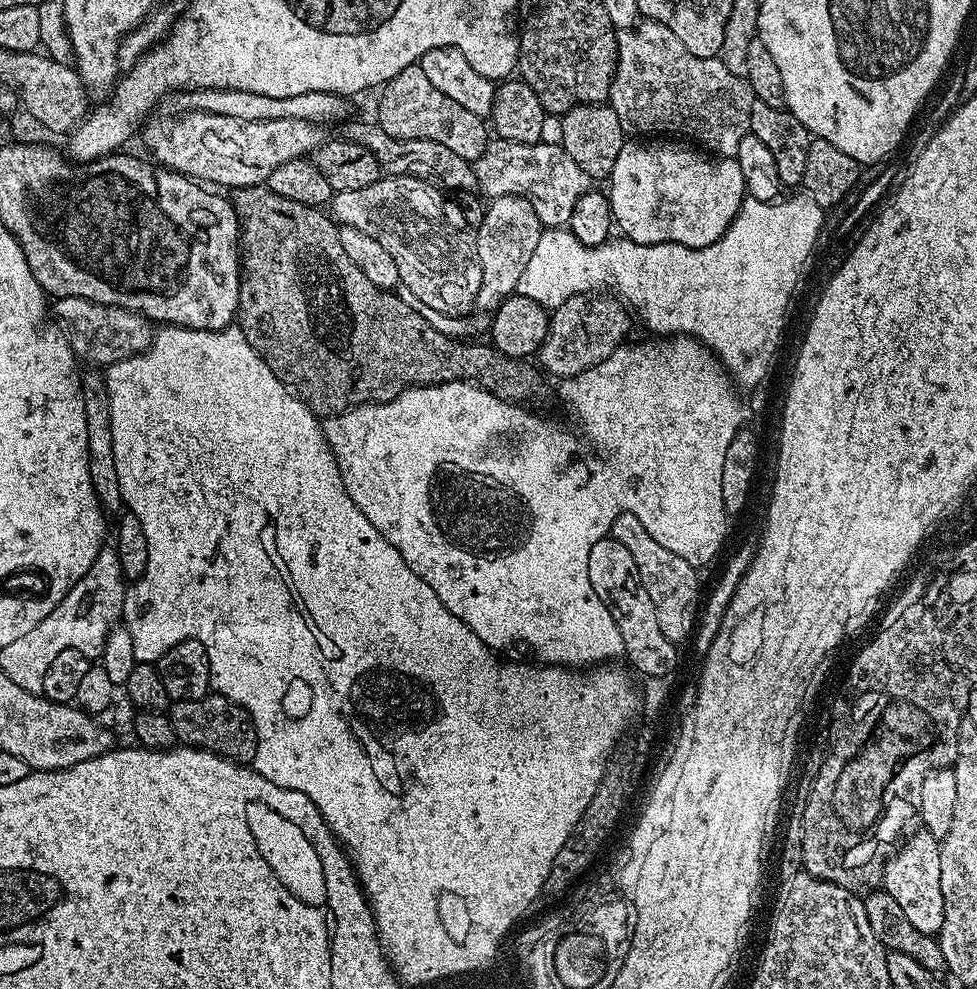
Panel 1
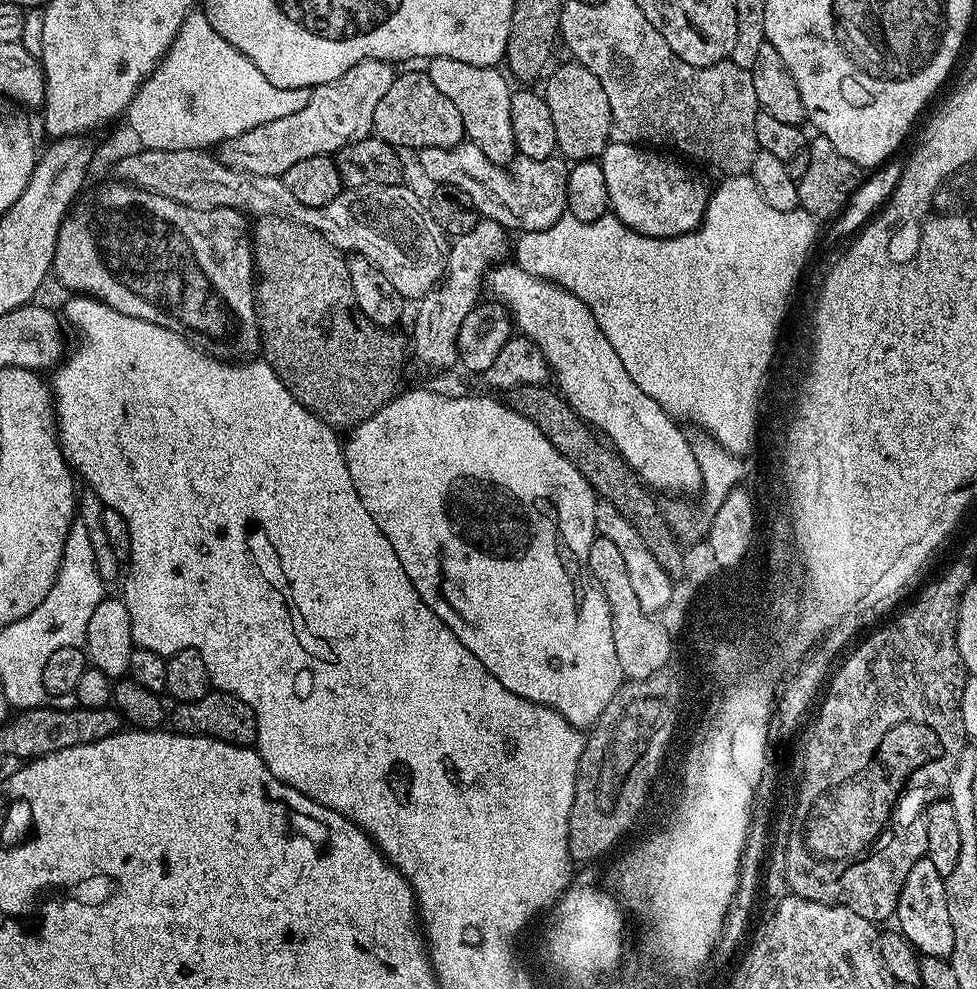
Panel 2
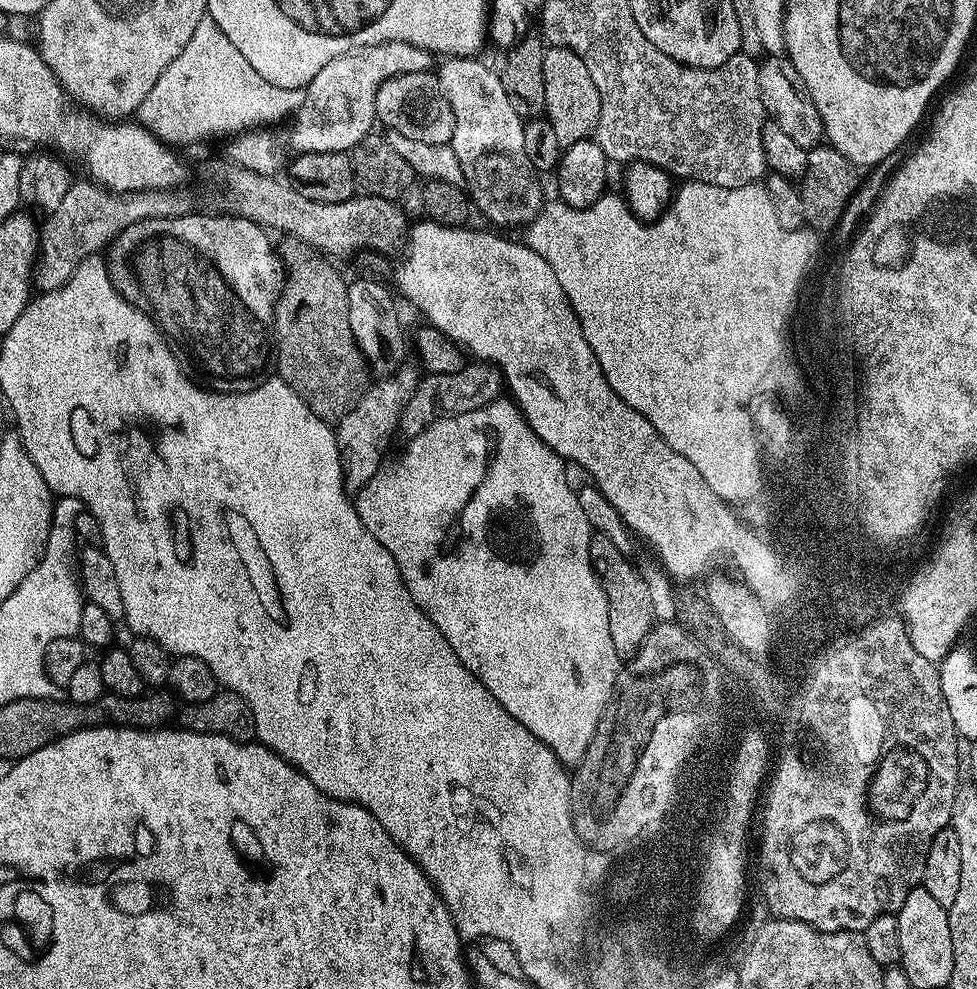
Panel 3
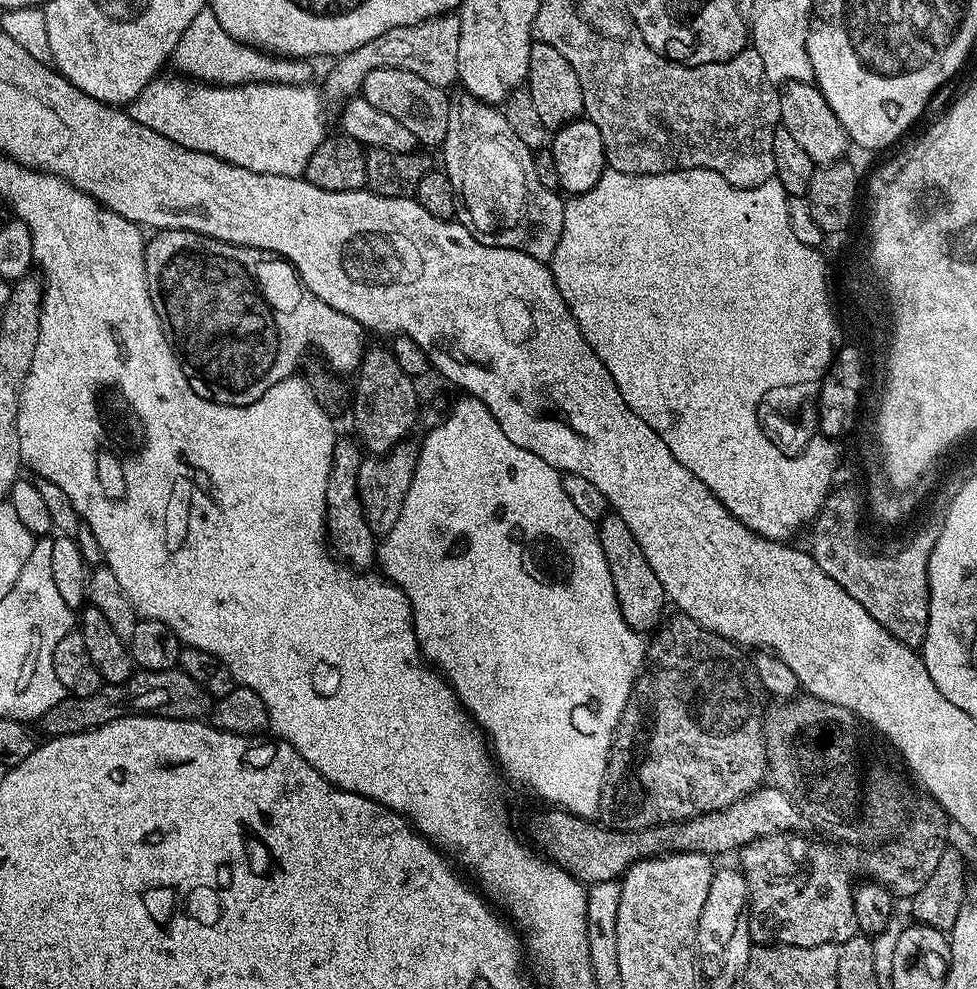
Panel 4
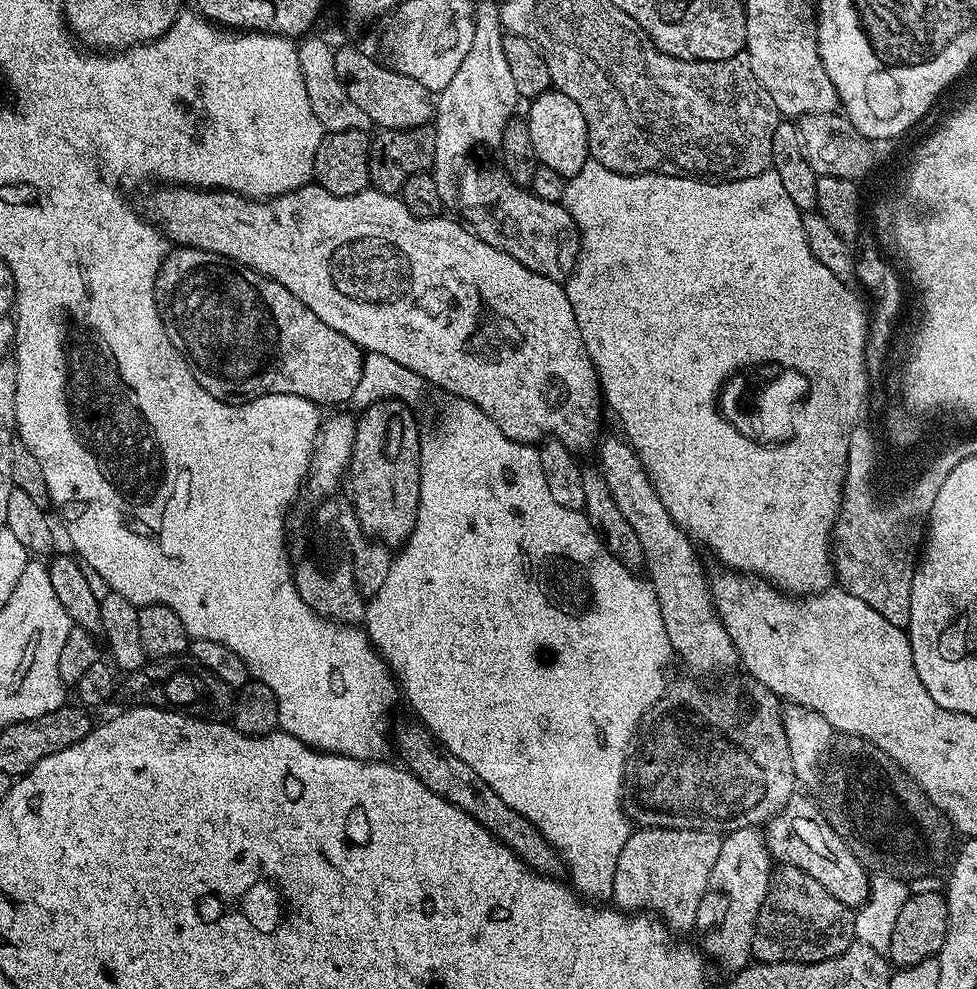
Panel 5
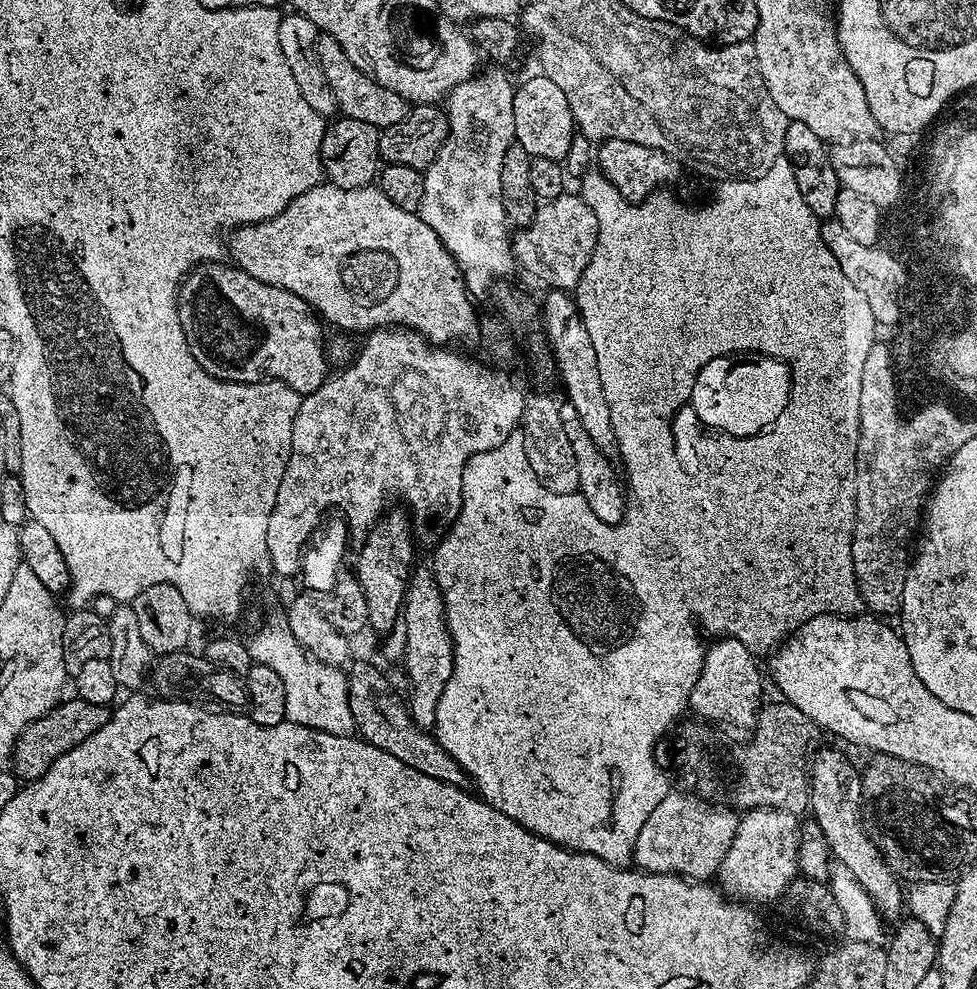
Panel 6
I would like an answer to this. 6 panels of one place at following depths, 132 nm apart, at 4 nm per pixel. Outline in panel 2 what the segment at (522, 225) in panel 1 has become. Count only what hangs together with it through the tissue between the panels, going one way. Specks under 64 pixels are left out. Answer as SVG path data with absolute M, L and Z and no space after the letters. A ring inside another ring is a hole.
M481 218L466 234L455 237L446 252L446 278L426 295L419 297L420 309L416 312L416 321L412 324L410 352L416 355L420 364L428 368L448 368L457 363L456 339L462 320L475 308L480 296L480 284L485 283L486 273L499 265L509 255L509 229L495 218Z

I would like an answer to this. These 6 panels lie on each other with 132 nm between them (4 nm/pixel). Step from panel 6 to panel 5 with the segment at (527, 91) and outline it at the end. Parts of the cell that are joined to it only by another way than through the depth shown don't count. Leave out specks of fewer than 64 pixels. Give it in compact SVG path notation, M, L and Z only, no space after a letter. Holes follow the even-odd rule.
M549 90L536 97L527 107L530 142L534 145L537 161L550 166L550 170L558 170L558 174L565 178L578 174L578 170L582 170L582 166L586 166L590 158L586 118L582 118L582 109L578 107L578 102L574 102L574 98L566 94Z

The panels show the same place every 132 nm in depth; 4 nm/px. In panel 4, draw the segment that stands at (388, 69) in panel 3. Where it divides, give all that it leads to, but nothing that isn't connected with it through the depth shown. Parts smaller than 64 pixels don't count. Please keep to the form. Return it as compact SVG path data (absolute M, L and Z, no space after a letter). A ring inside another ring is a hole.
M445 14L436 16L433 20L398 26L394 30L386 30L386 34L378 34L378 38L358 46L358 50L350 50L333 63L336 65L329 70L328 77L324 80L323 95L327 99L329 96L332 100L340 100L339 102L355 97L364 87L366 74L375 68L410 70L410 74L418 74L418 78L426 78L426 82L434 86L451 89L451 84L457 83L459 25L459 15Z

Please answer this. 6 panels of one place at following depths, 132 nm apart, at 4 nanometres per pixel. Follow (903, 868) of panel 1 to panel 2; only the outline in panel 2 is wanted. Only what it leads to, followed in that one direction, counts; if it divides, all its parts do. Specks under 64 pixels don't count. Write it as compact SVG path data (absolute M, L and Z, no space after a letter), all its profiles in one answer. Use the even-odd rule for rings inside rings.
M925 858L910 866L910 874L906 874L906 882L900 891L894 920L895 923L900 923L898 931L920 956L948 958L954 950L954 926L950 926L950 906L946 902L945 879L945 876L938 874L934 862Z

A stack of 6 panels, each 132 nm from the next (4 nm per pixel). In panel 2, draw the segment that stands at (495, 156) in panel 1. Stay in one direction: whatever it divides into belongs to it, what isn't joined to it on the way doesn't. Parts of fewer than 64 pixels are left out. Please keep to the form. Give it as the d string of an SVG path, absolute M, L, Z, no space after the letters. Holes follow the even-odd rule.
M465 142L453 148L419 149L420 168L433 185L449 184L474 198L474 206L481 217L492 217L505 225L517 224L524 232L546 230L565 215L568 199L569 165L563 159L513 159L510 170L495 164L476 144Z

